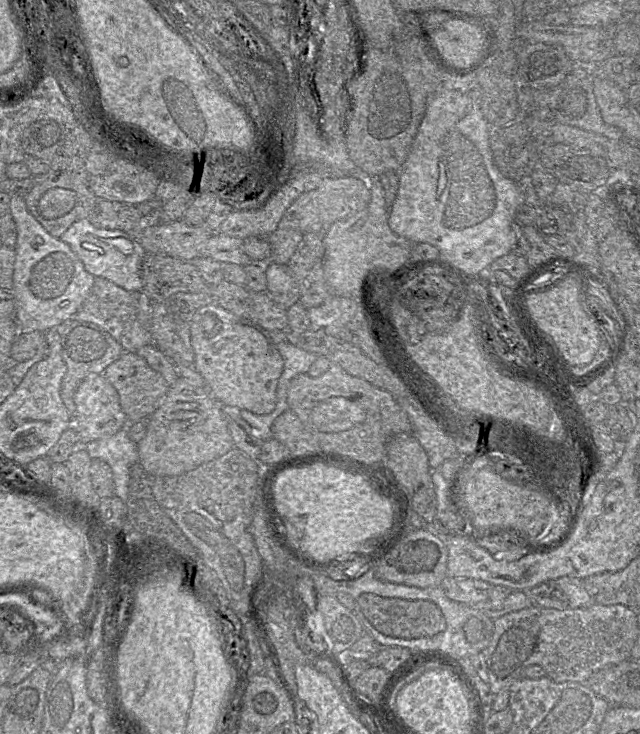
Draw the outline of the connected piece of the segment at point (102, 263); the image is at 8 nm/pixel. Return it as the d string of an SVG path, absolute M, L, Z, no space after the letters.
M85 218L72 223L60 239L68 244L83 263L86 271L93 276L105 278L128 291L143 289L140 264L146 252L135 238L134 233L98 229L89 219Z

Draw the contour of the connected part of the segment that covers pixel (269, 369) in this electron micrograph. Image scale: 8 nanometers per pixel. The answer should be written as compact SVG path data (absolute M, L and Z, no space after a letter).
M217 303L199 308L191 319L191 345L194 351L193 367L203 377L209 392L223 407L240 408L256 415L271 413L276 406L276 389L282 374L284 361L277 343L283 340L283 333L266 331L250 317L240 317Z

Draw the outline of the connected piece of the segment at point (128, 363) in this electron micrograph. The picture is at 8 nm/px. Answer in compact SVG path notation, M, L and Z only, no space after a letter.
M124 352L118 360L104 370L103 375L116 389L121 409L128 418L128 423L148 419L161 405L169 389L164 377L134 352Z

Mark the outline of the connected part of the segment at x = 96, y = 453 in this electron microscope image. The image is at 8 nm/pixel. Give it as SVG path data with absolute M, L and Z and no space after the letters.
M127 430L89 442L85 447L91 459L107 463L113 473L114 495L126 503L131 467L138 463L138 443L130 440Z

